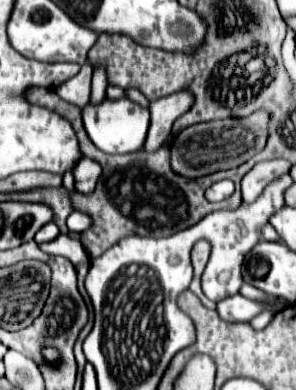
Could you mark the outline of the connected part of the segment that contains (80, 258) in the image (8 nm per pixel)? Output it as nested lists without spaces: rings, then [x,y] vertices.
[[[60,234],[58,238],[54,238],[54,242],[42,244],[40,250],[48,252],[48,254],[58,254],[58,256],[68,258],[68,260],[74,264],[74,268],[76,268],[80,290],[84,288],[84,276],[88,274],[90,258],[88,258],[88,254],[86,254],[86,250],[82,248],[82,244],[80,244],[78,238],[68,238],[68,236]]]

